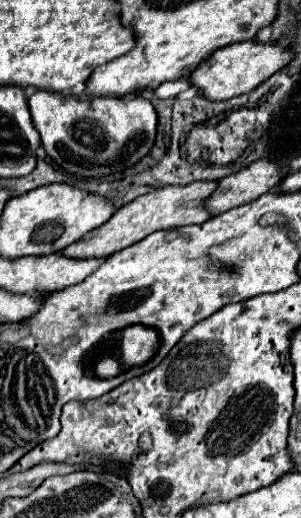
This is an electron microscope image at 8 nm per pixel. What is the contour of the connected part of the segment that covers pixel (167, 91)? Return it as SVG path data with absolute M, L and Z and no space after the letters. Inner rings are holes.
M180 78L180 80L176 80L176 82L164 82L164 84L160 84L160 86L154 90L154 94L156 94L156 98L166 100L166 98L176 98L180 92L184 92L184 90L188 90L188 88L190 88L190 82L188 82L186 78Z

